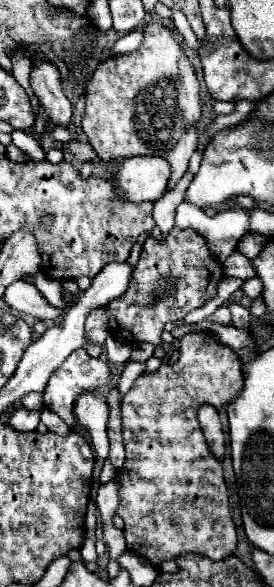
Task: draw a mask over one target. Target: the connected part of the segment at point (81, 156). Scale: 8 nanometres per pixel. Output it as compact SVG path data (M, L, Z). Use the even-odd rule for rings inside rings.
M70 141L68 143L68 151L78 159L78 161L90 161L90 163L98 163L98 155L94 153L94 149L90 147L90 143L82 143L82 141Z

